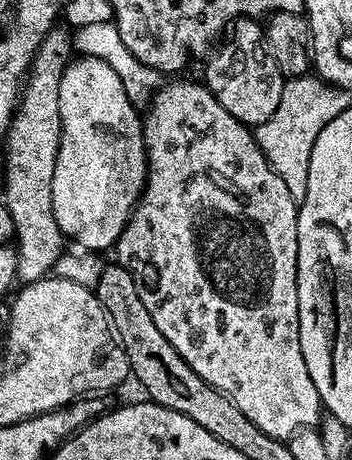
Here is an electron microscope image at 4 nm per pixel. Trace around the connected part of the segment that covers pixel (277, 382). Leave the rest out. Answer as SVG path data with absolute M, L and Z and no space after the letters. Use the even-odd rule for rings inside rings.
M175 79L172 80L175 81L172 85L165 86L166 84L164 84L162 87L156 88L146 106L148 109L147 113L145 109L143 117L143 138L147 148L147 186L143 188L143 196L140 197L138 205L132 209L131 218L128 219L126 227L121 231L119 238L115 240L113 253L119 256L116 257L118 264L124 265L129 271L129 275L133 275L133 279L137 283L137 291L141 295L141 303L145 303L145 311L149 311L149 315L153 315L153 323L157 323L157 331L161 331L161 335L165 335L165 339L169 339L169 343L173 343L173 347L177 347L177 355L181 355L181 359L185 359L185 363L189 363L189 367L193 367L193 371L197 371L197 375L201 375L201 379L205 379L205 383L209 383L214 389L225 394L244 413L245 419L257 423L257 427L261 427L261 431L265 431L265 435L273 435L279 441L287 441L298 429L307 429L310 425L318 426L325 413L321 395L317 391L317 387L313 387L313 379L309 379L309 367L305 367L305 355L301 355L299 308L297 307L297 215L299 214L299 206L293 199L293 195L289 195L289 187L285 187L285 179L281 179L281 175L277 175L277 171L273 171L263 149L255 141L254 132L237 119L233 119L233 115L229 115L229 111L225 111L225 107L221 107L221 103L208 91L206 84L199 82L198 85L195 81L179 80L183 79Z

